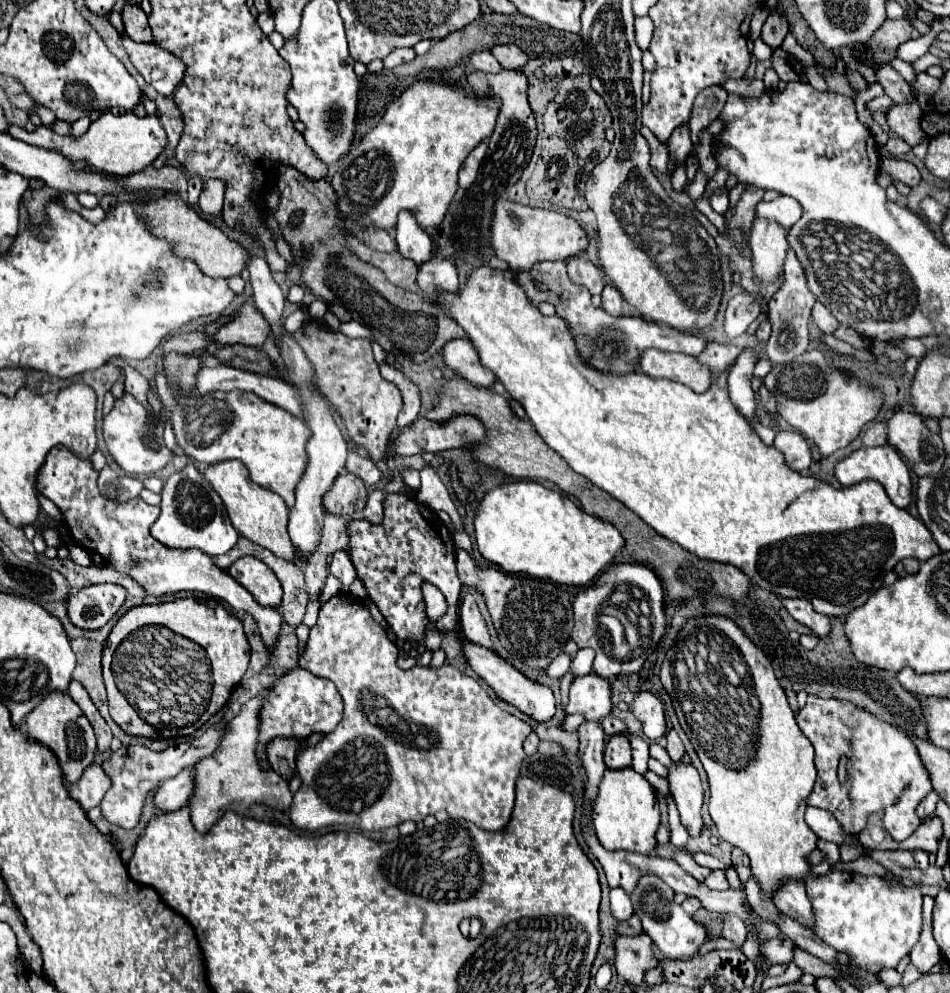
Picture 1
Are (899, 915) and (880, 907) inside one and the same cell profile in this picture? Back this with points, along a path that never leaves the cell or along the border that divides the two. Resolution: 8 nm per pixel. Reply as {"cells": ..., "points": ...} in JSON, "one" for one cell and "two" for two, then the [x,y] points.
{"cells":"one","points":[[889,911]]}

